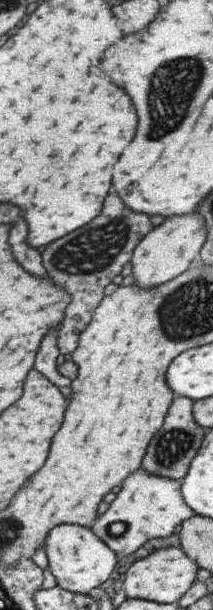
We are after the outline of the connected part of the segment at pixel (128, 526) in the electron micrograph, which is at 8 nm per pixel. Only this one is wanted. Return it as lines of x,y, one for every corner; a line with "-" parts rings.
140,467
122,480
115,499
89,525
92,532
113,551
116,559
133,553
148,539
171,535
175,525
194,515
179,493
180,480
156,476

